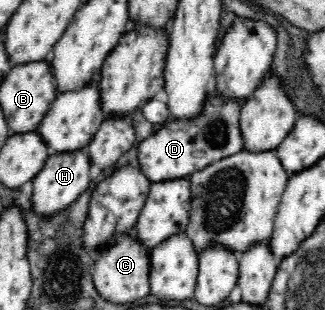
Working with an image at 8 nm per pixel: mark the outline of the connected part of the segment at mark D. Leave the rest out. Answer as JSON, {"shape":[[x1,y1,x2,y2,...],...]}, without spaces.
{"shape":[[215,97,206,107,199,126,182,126,179,121,167,122,154,135,142,140,138,146,137,169,154,184,170,183,174,180,185,179,195,170,202,169,208,164,233,156,241,152,241,133,239,133,240,106,228,104]]}

